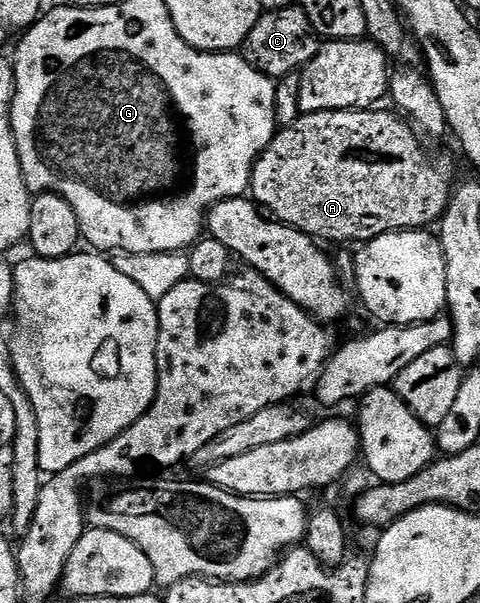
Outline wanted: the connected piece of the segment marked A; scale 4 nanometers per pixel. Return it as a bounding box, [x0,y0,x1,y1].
[249,107,455,243]

